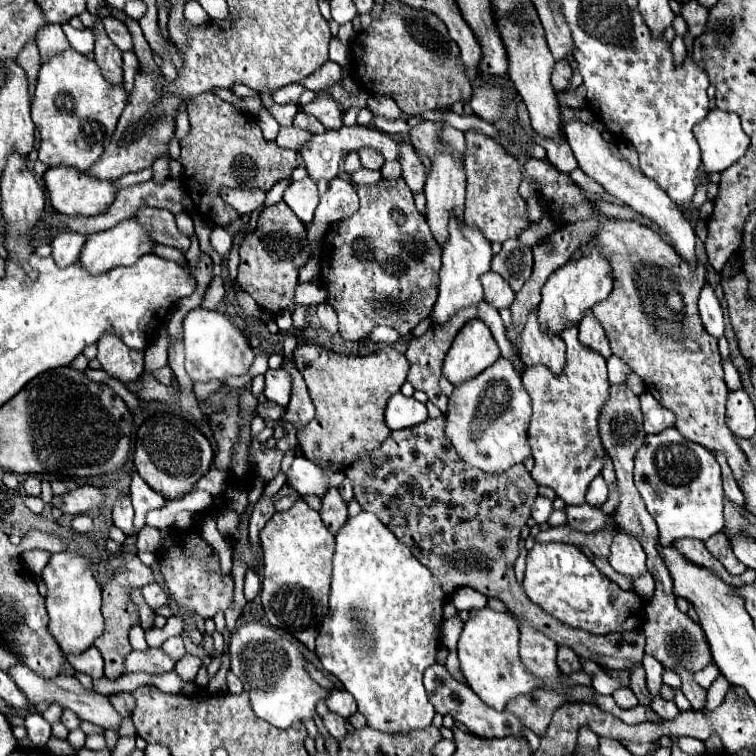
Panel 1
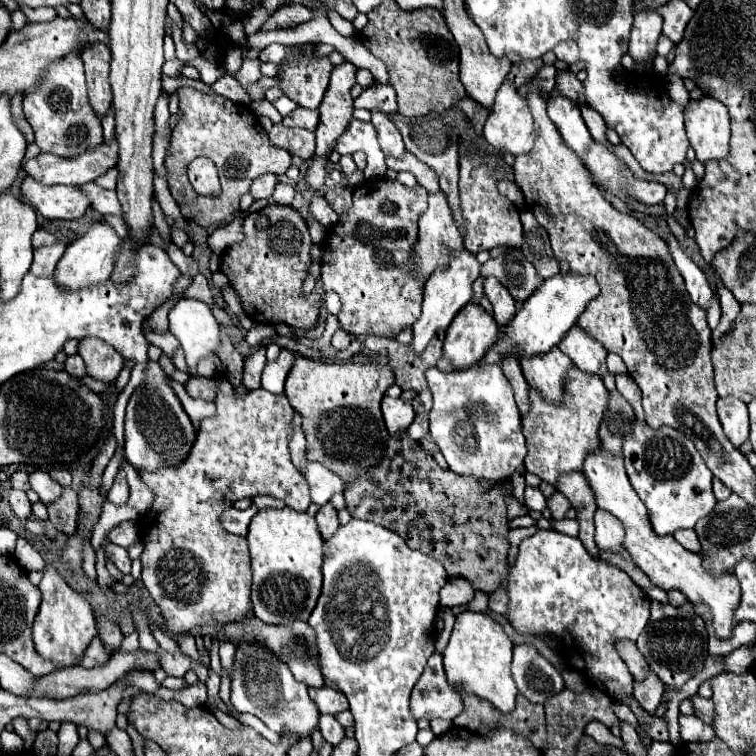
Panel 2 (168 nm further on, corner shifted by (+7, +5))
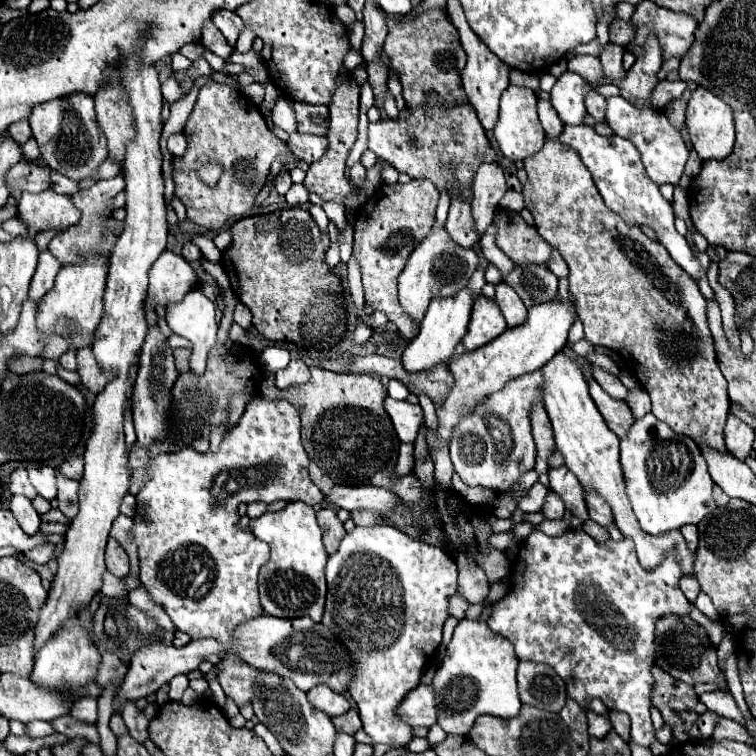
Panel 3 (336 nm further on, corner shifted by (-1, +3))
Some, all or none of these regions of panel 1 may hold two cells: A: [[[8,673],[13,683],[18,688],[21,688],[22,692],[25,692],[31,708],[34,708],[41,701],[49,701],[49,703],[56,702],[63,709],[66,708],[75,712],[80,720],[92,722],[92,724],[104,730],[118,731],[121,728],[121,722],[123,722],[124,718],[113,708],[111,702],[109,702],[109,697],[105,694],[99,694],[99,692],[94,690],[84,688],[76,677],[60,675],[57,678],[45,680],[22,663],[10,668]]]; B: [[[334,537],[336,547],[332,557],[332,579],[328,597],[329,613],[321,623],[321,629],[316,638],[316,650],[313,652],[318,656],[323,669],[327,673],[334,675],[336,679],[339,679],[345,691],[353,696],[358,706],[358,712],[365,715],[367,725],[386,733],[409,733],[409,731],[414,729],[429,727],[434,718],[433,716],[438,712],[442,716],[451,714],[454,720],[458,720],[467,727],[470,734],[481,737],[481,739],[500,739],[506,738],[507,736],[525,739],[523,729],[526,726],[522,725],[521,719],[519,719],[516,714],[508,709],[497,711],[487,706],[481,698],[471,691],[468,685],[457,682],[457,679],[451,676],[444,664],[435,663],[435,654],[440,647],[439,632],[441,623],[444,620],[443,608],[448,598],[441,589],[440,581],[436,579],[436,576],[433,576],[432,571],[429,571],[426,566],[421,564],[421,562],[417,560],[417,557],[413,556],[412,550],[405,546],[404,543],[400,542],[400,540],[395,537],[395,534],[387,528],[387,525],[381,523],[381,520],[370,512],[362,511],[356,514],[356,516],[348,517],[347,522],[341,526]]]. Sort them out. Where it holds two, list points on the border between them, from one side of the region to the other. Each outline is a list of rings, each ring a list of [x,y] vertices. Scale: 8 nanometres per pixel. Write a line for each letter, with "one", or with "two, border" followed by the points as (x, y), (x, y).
A: one
B: two, border (434, 663), (423, 673), (422, 681), (429, 702), (436, 711)

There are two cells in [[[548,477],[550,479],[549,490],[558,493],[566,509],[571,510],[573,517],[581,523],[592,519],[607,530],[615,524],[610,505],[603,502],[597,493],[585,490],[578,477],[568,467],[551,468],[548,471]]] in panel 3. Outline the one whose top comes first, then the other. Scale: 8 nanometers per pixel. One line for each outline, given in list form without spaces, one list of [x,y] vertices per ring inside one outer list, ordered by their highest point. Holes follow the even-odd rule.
[[[565,466],[551,468],[548,471],[548,477],[550,479],[549,490],[558,493],[565,503],[566,509],[571,510],[573,517],[576,517],[581,523],[586,523],[590,516],[586,504],[585,489],[580,484],[578,477]]]
[[[585,490],[585,498],[588,505],[588,514],[592,521],[596,521],[600,527],[607,530],[608,527],[615,524],[610,505],[603,502],[597,493]]]

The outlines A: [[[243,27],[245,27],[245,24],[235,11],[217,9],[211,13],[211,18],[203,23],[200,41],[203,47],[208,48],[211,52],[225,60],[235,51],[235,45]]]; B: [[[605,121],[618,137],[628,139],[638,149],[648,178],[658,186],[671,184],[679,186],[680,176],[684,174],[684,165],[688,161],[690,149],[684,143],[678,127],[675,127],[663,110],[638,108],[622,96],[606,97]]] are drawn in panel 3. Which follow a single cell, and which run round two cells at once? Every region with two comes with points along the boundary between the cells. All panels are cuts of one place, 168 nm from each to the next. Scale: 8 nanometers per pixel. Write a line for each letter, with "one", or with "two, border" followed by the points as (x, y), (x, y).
A: two, border (210, 18), (225, 41), (234, 48)
B: one

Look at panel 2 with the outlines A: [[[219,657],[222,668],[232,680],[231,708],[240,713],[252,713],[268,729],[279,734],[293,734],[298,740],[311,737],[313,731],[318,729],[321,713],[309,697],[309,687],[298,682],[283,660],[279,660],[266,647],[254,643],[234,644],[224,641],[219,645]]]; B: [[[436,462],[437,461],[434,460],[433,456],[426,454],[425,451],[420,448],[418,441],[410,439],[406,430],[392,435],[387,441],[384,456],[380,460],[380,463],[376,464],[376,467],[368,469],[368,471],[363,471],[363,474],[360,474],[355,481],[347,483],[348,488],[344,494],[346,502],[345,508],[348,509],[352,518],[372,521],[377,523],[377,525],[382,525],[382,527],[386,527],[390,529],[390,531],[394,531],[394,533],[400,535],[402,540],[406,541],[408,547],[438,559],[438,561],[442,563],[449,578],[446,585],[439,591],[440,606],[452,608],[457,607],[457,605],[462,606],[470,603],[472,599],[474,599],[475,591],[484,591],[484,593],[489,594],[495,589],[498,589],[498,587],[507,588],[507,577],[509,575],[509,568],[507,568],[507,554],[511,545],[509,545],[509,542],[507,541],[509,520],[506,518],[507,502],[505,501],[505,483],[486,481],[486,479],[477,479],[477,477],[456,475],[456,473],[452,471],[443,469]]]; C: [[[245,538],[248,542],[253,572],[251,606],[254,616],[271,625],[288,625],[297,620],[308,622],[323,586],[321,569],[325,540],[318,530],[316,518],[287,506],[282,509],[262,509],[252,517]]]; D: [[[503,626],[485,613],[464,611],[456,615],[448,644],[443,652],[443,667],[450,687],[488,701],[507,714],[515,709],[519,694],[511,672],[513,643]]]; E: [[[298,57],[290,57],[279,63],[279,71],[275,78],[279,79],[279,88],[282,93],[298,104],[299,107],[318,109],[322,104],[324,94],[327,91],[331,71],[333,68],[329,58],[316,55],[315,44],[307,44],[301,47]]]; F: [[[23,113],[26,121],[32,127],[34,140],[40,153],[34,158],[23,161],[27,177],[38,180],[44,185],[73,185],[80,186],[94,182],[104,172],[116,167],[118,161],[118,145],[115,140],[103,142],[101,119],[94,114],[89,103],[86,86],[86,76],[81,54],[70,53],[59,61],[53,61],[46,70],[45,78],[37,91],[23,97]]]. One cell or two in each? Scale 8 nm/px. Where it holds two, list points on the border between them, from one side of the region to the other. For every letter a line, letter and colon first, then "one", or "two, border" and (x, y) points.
A: two, border (237, 644), (232, 664), (232, 679)
B: two, border (449, 578), (454, 576), (463, 577), (475, 590)
C: one
D: one
E: one
F: two, border (103, 142), (91, 150), (70, 157), (50, 152), (41, 152)

